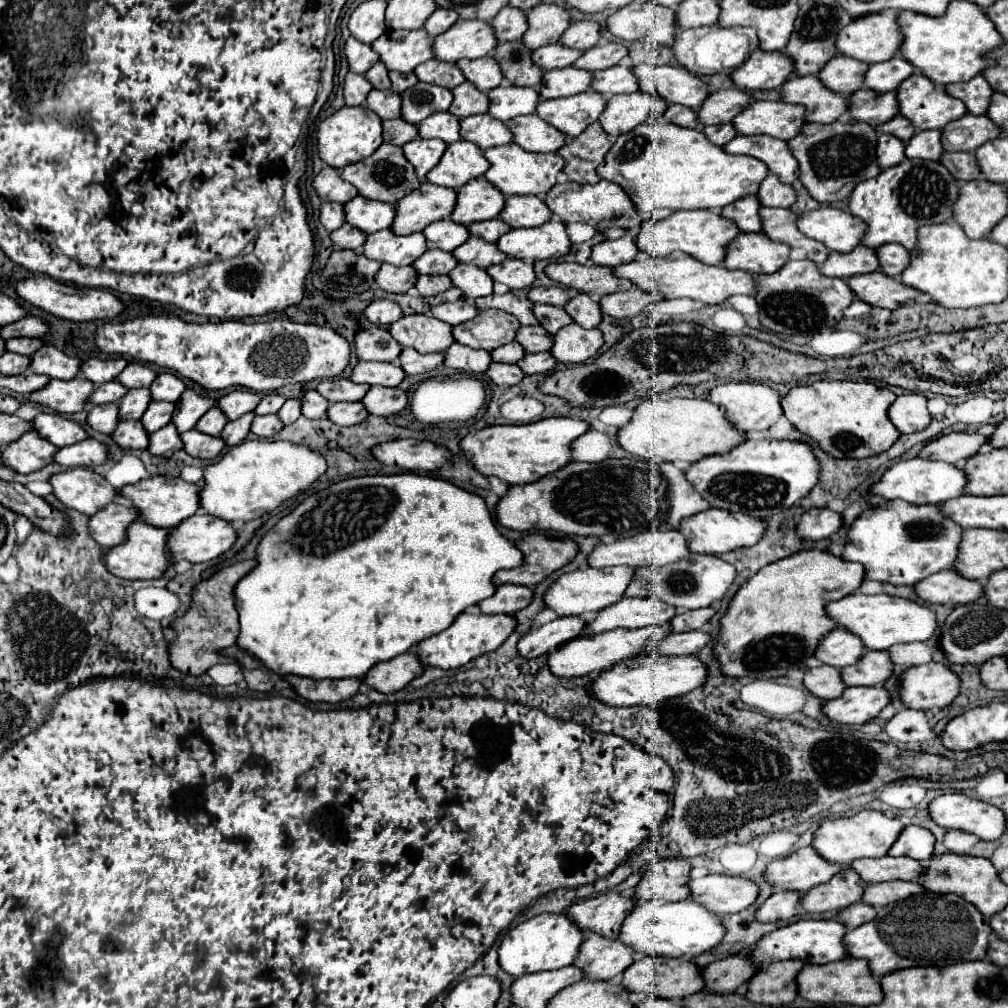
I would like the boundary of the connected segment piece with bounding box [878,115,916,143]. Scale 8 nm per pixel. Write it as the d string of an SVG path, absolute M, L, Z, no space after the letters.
M898 115L892 117L890 121L886 121L884 125L880 125L878 131L880 131L880 133L890 133L890 135L902 139L904 143L910 139L910 135L916 133L916 129L912 127L912 123L908 123L908 119L900 119Z

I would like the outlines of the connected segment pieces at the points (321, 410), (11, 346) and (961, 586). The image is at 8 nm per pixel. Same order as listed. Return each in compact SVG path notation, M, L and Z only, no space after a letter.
M306 391L306 395L302 397L302 415L308 419L322 419L326 417L326 409L328 409L328 401L316 393L316 391Z
M8 339L6 341L6 351L10 353L18 353L18 355L26 355L30 357L32 353L36 353L42 347L40 339Z
M946 569L930 575L928 579L916 583L918 595L926 603L972 603L984 595L984 587L980 581L964 579L954 569Z

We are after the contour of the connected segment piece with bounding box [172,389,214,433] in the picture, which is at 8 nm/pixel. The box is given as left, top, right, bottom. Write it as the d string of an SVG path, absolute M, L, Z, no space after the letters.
M186 389L180 395L178 403L176 403L176 409L172 413L172 423L176 425L176 429L180 433L190 431L190 429L194 429L196 421L204 415L204 411L208 411L212 405L214 405L212 399L208 399L204 395L198 395L198 393Z

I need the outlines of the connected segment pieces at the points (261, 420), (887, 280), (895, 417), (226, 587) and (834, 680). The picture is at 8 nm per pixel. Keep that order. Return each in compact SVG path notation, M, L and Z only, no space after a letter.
M262 415L262 417L254 417L252 421L252 427L250 431L262 439L268 439L268 437L274 437L278 431L282 429L282 423L278 419L278 415Z
M880 271L868 275L854 275L848 279L848 287L856 295L856 299L872 307L884 307L884 309L896 309L908 299L920 295L920 291L904 287L898 279L892 279Z
M906 393L906 395L900 395L888 415L890 415L890 421L896 425L896 429L900 433L916 433L916 431L922 431L928 427L930 423L930 413L928 413L928 407L926 407L928 399L920 393Z
M240 561L236 565L230 565L216 575L212 575L208 581L202 581L194 589L192 597L192 607L190 611L176 619L172 623L172 629L178 633L178 639L170 643L170 663L182 673L190 675L202 675L206 673L212 665L224 663L224 655L220 653L222 649L230 647L236 643L240 627L238 627L238 613L234 607L234 587L236 583L248 575L256 567L256 561Z
M822 665L816 669L806 669L804 675L804 687L814 693L816 697L828 701L828 699L838 699L846 685L840 677L840 671L832 665Z

